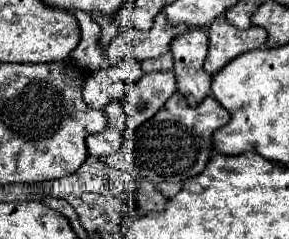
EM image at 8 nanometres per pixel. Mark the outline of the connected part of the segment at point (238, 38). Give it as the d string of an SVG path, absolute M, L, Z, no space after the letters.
M223 17L215 19L209 27L209 55L205 59L205 71L209 75L215 75L237 55L259 49L265 45L265 41L267 31L263 27L237 29Z

